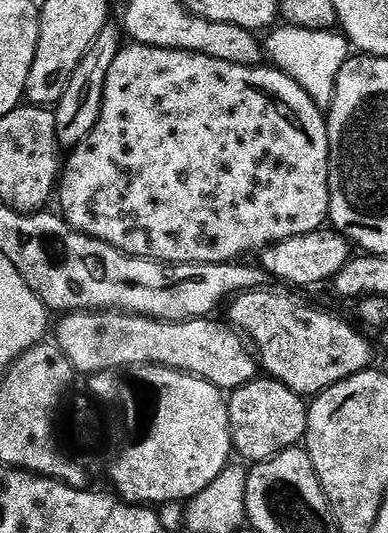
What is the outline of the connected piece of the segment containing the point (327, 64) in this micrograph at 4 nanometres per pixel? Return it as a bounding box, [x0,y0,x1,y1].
[266,26,350,110]

